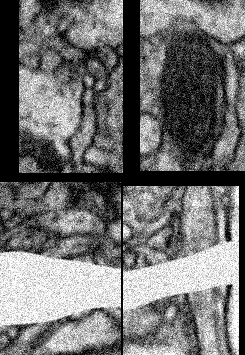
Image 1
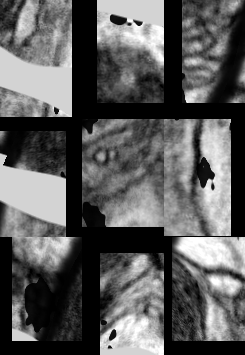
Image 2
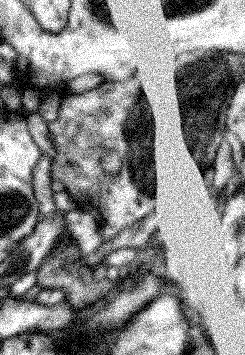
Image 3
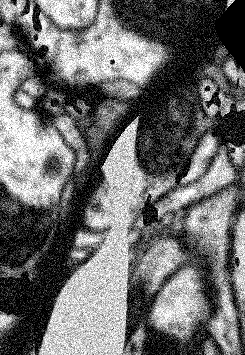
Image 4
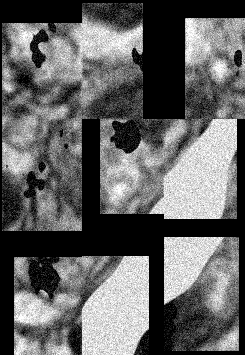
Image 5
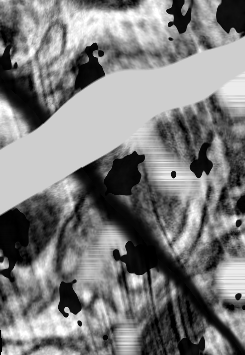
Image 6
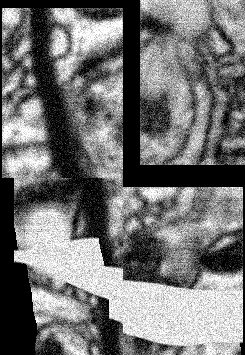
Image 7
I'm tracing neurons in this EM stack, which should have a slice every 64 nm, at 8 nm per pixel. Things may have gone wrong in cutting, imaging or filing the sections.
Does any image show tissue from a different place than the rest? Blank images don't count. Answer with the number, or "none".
none

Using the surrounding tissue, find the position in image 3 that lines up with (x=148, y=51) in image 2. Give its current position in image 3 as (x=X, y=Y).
(x=8, y=168)

